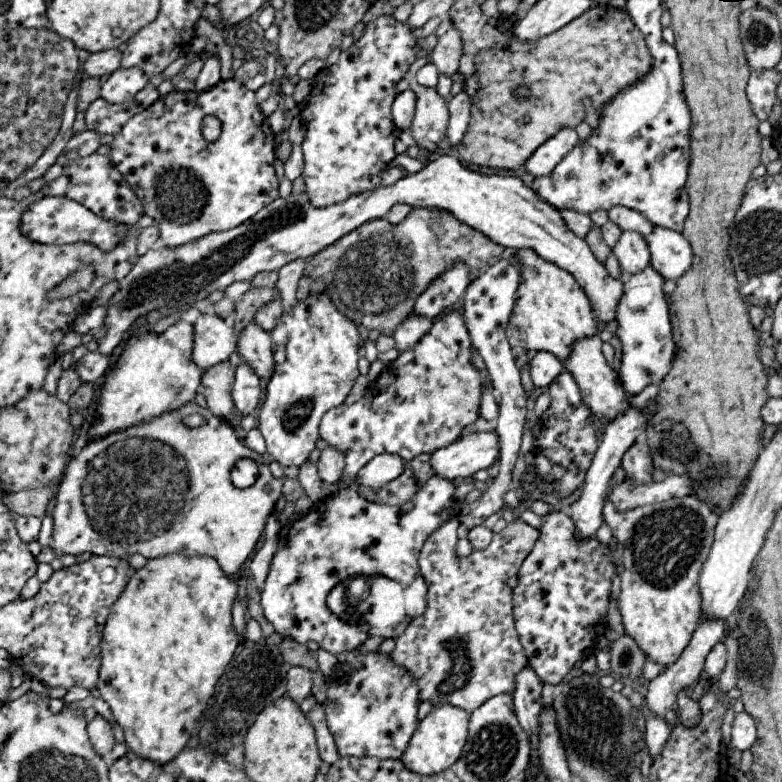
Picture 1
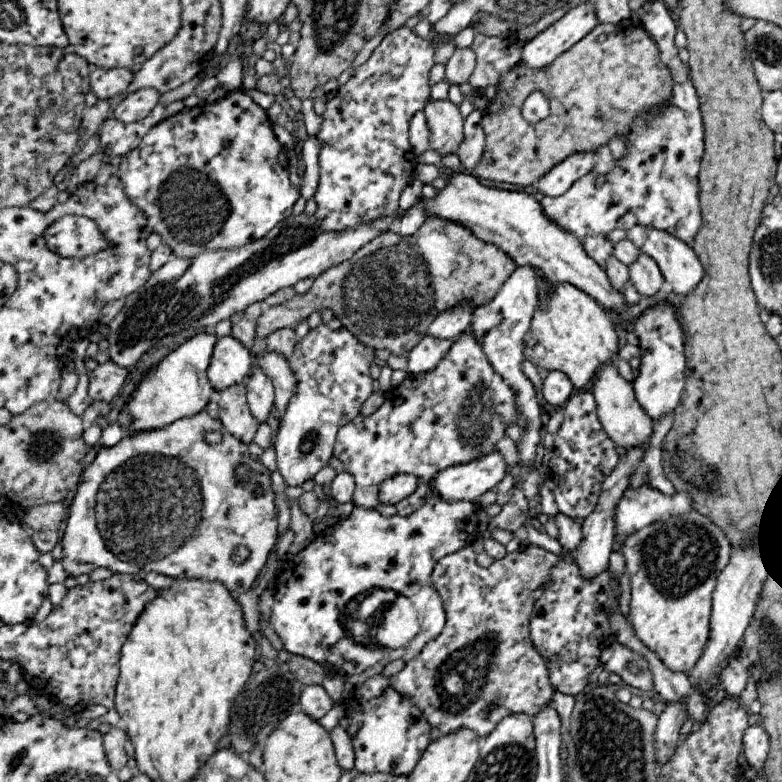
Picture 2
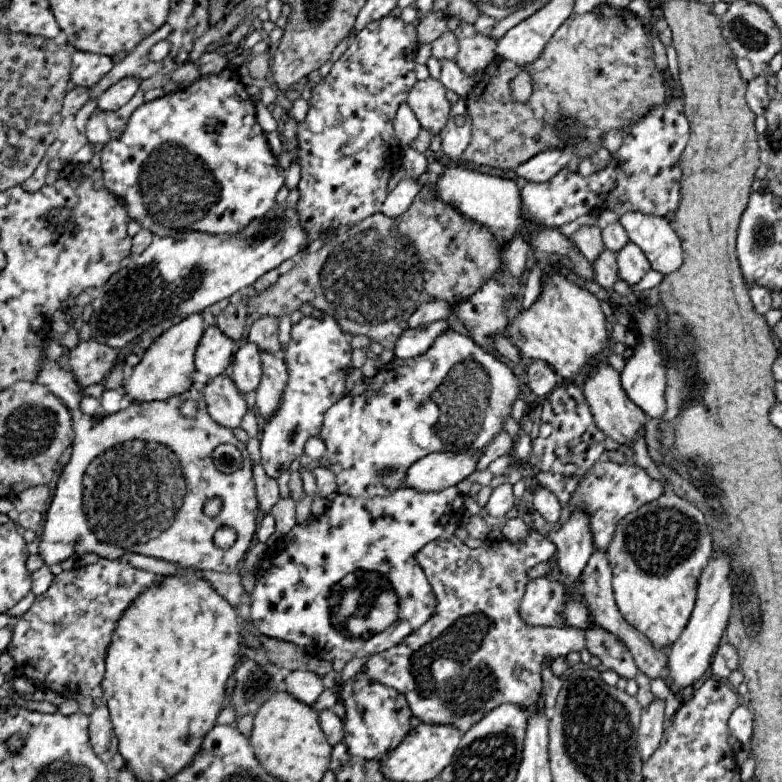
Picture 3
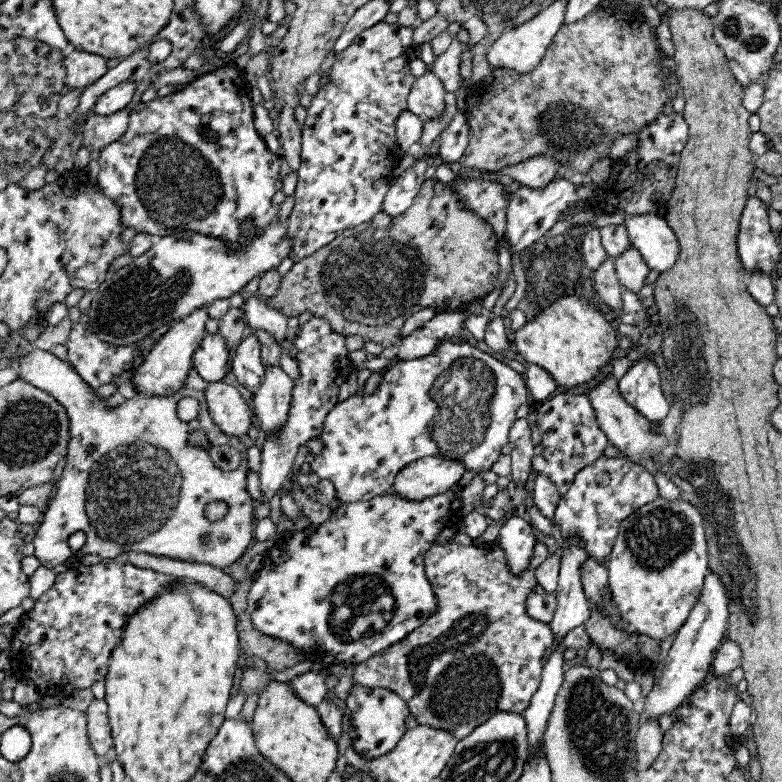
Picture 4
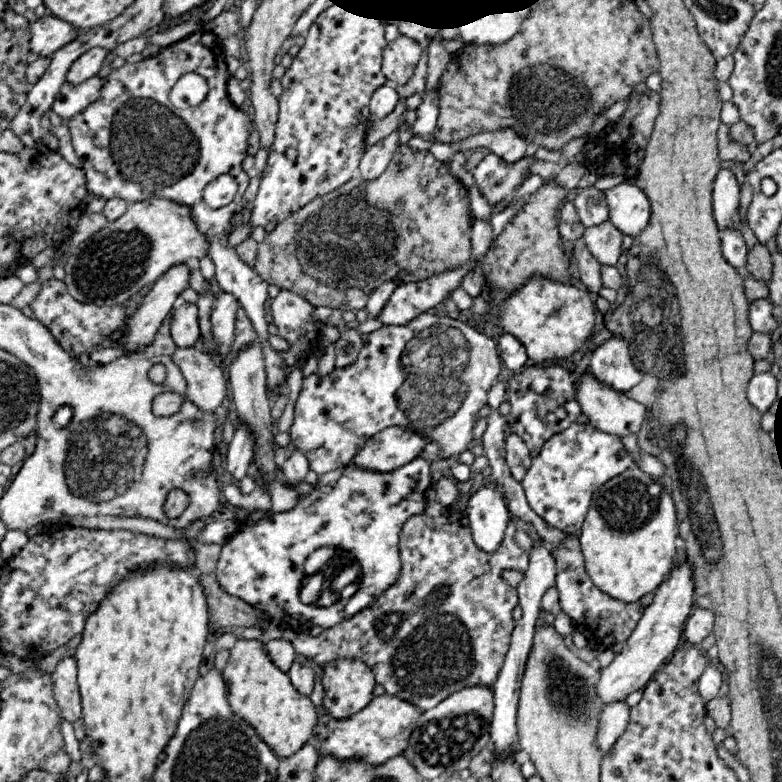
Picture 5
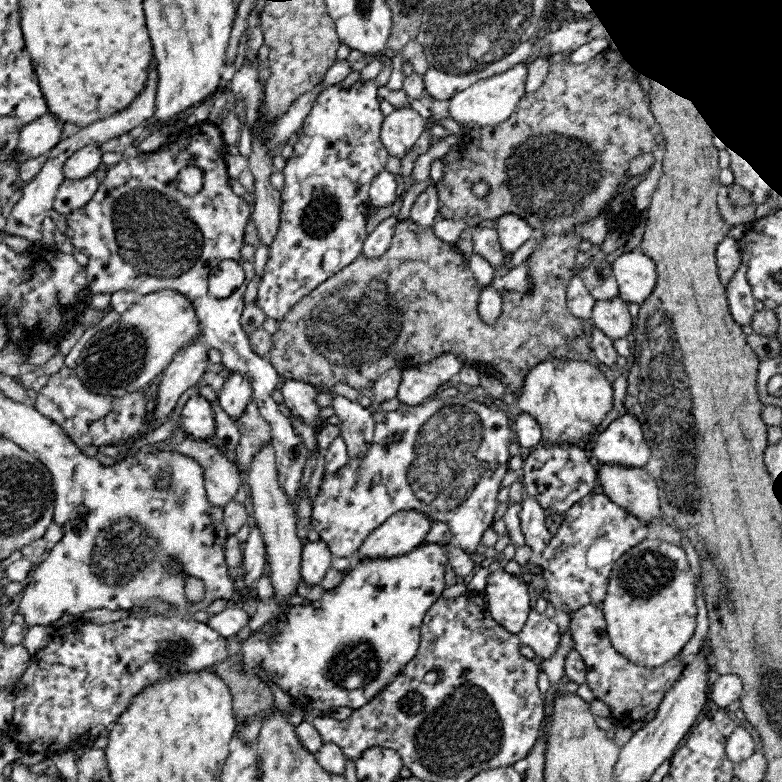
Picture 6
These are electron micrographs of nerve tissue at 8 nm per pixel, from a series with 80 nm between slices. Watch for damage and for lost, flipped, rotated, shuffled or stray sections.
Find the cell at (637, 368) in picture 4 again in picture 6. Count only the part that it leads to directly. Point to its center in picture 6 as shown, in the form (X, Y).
(622, 442)

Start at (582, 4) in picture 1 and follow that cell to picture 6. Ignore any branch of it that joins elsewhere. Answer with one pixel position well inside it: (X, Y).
(486, 103)

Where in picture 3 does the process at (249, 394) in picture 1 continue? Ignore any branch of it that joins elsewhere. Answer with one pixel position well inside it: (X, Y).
(246, 373)

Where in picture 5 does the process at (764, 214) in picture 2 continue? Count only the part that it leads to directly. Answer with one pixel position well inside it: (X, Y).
(725, 190)

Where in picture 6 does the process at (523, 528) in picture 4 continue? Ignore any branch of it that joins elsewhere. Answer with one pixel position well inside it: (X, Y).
(509, 599)

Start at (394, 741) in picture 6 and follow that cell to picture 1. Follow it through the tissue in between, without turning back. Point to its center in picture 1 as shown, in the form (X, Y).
(464, 649)

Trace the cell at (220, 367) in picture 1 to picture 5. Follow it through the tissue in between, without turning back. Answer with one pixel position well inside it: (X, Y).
(206, 387)

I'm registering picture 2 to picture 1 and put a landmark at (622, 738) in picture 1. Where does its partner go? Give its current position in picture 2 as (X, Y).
(637, 754)

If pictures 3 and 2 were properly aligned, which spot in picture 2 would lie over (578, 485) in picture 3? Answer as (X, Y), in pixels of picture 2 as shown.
(593, 501)

